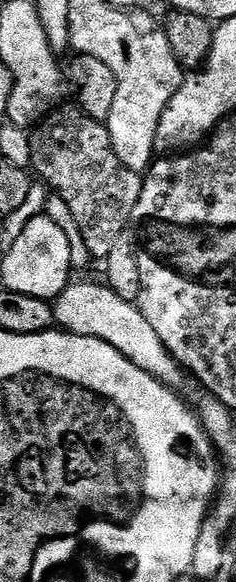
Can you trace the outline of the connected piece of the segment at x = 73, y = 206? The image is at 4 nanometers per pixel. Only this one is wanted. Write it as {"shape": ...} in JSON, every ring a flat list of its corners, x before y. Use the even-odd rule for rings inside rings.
{"shape":[[59,107,49,113,44,120,30,133,32,143,33,172,39,173,41,180,59,197,68,203,76,223,80,223,80,235,84,235,84,243,88,247,91,258,105,259,109,257,112,247,116,247,116,239,126,229,131,228,136,203,140,199,143,178,124,163,120,163,120,155,112,147,112,139,103,122,92,119,83,109,77,107]]}

